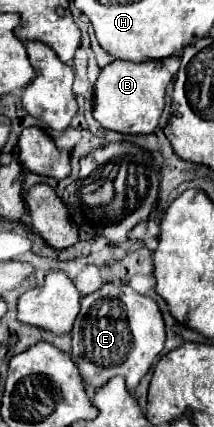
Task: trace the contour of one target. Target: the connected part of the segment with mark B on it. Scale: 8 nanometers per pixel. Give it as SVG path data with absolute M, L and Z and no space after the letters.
M115 60L101 70L95 82L93 118L103 128L119 134L151 134L157 128L157 120L165 108L165 88L171 80L171 72L157 60L143 64Z

